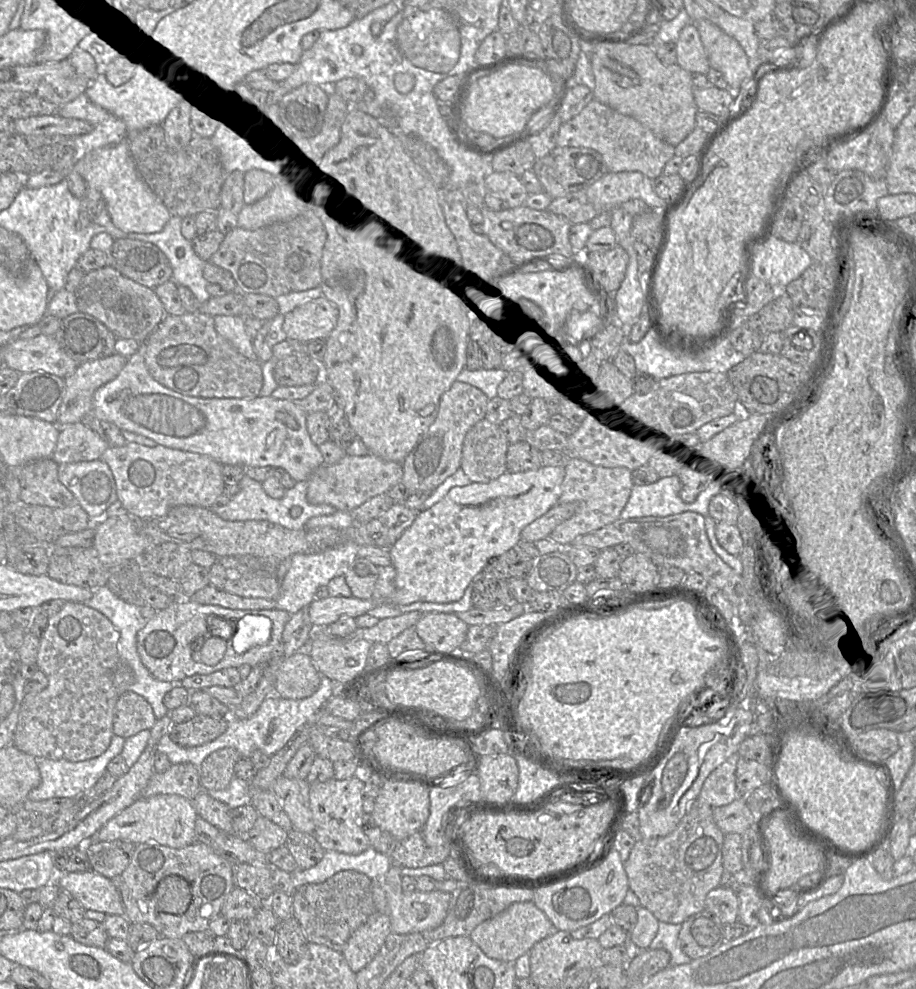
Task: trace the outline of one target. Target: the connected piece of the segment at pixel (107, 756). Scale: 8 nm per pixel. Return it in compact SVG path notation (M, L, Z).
M114 735L108 749L99 757L80 762L66 760L37 759L41 782L27 796L31 801L42 801L50 798L83 798L90 794L97 781L107 772L110 761L121 755L125 739Z

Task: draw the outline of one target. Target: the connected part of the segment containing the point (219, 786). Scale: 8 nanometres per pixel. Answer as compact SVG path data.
M233 748L213 752L202 763L199 779L205 791L223 790L235 776L235 765L241 759L240 753Z

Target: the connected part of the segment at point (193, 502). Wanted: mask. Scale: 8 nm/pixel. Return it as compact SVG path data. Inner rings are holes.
M127 443L122 447L108 447L101 459L113 473L118 500L129 515L141 521L161 518L180 505L210 508L224 493L222 465L207 455L159 444L148 447Z

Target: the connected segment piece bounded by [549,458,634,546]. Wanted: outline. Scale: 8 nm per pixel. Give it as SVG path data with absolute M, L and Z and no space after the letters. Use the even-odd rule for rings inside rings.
M566 458L565 476L558 503L578 503L578 511L560 523L549 537L563 546L569 546L576 537L616 521L630 497L633 485L632 471L627 468L607 468L579 458Z

